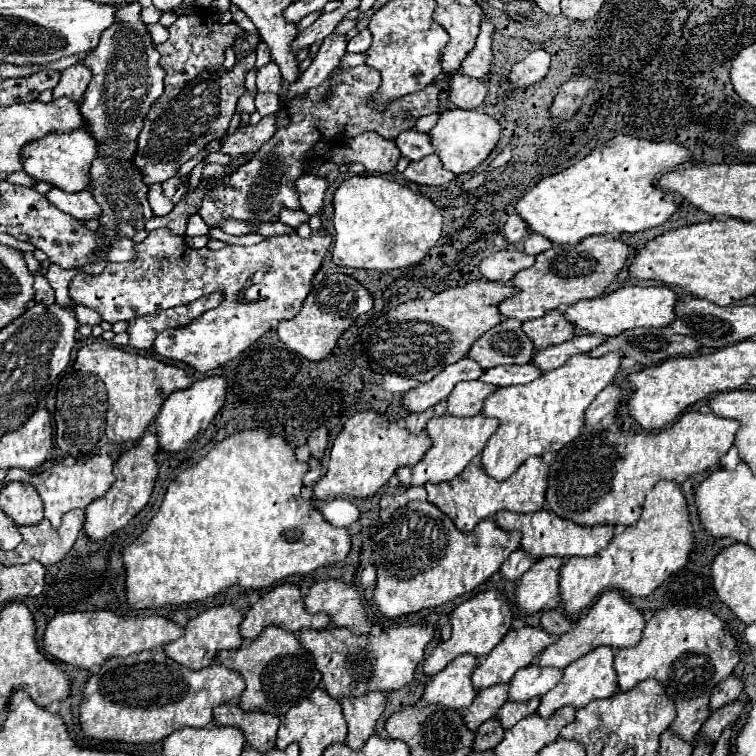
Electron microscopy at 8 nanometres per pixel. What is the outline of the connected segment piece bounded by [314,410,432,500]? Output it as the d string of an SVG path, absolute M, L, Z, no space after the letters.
M364 410L348 418L342 432L334 440L330 450L330 464L324 478L314 484L316 500L330 500L334 496L346 498L368 498L374 496L402 466L414 466L428 452L432 440L426 432L410 434L396 422L382 418L374 410Z

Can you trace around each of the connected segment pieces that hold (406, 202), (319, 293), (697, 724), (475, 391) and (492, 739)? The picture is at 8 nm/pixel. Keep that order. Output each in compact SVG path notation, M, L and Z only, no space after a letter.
M382 176L346 178L334 194L334 246L336 266L364 270L396 270L418 264L438 242L442 214L420 192L412 192Z
M330 274L310 290L302 310L292 320L280 322L278 336L290 350L298 352L306 360L320 362L334 352L342 334L356 322L358 316L366 314L368 310L372 310L372 296L360 282L346 274Z
M696 696L690 700L676 700L678 716L672 722L670 730L676 732L682 740L692 742L694 736L698 734L698 730L702 728L704 720L708 720L708 716L712 714L708 704L710 704L708 696Z
M460 382L448 396L448 414L452 416L476 416L482 412L484 400L490 396L490 392L496 392L498 388L492 388L484 382Z
M492 718L488 722L484 722L478 730L476 730L476 742L474 742L474 750L494 750L496 744L500 744L504 736L504 728L500 724L498 718Z

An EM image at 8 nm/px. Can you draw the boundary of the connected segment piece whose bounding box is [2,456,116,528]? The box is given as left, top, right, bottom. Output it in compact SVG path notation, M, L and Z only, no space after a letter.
M92 456L86 462L76 462L74 466L52 466L40 474L30 474L20 468L11 469L4 482L2 488L11 481L28 482L32 484L38 494L44 500L44 516L50 520L52 528L58 528L62 522L62 516L74 508L84 510L92 500L98 500L100 496L104 496L108 492L108 488L114 484L114 474L112 474L112 458L110 456Z

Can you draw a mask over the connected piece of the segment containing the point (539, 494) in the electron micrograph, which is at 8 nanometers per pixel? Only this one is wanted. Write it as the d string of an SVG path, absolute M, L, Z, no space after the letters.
M528 458L518 472L504 480L498 482L490 478L480 460L472 460L464 472L448 482L440 484L426 484L424 488L428 490L428 502L438 506L448 518L454 520L454 524L462 532L470 532L480 520L492 518L498 510L510 510L510 512L538 512L544 506L544 496L548 488L548 466L542 458Z

